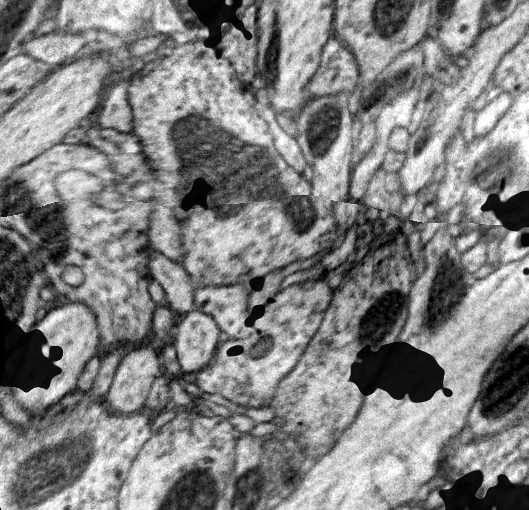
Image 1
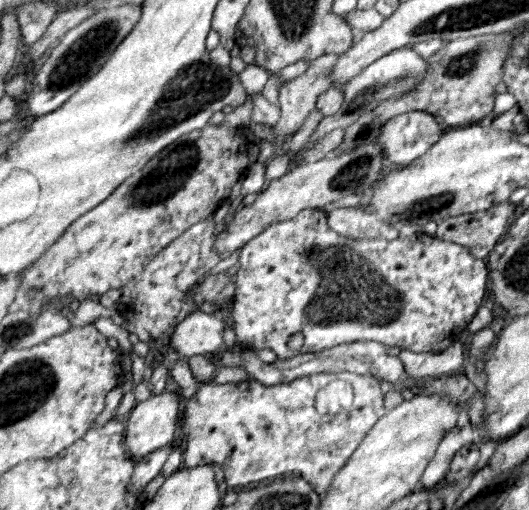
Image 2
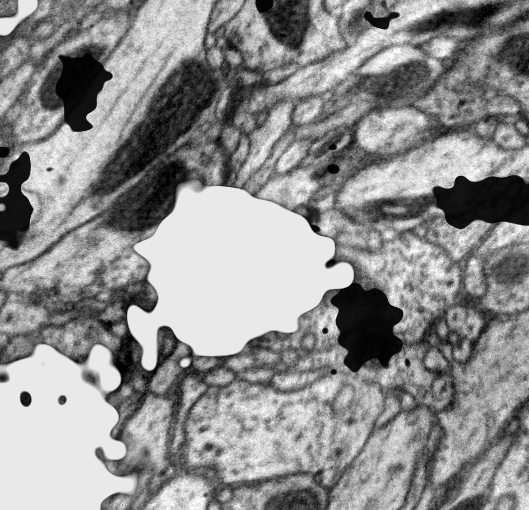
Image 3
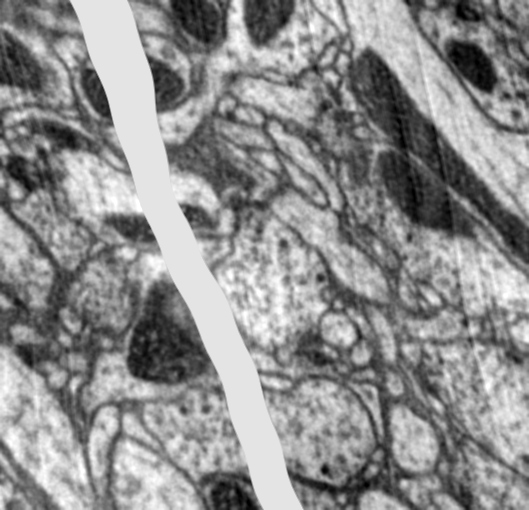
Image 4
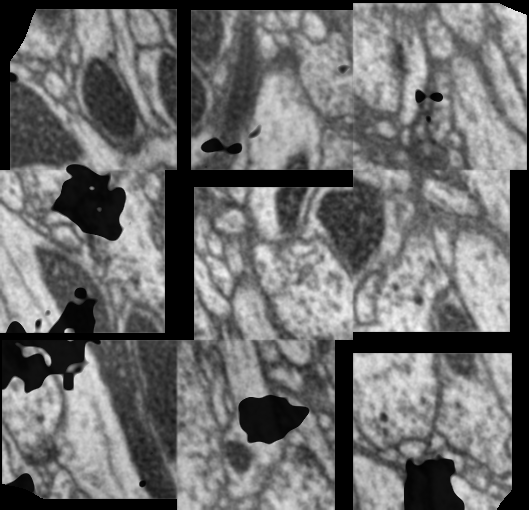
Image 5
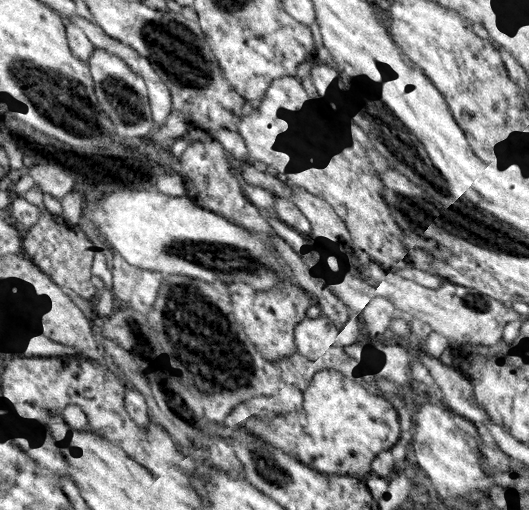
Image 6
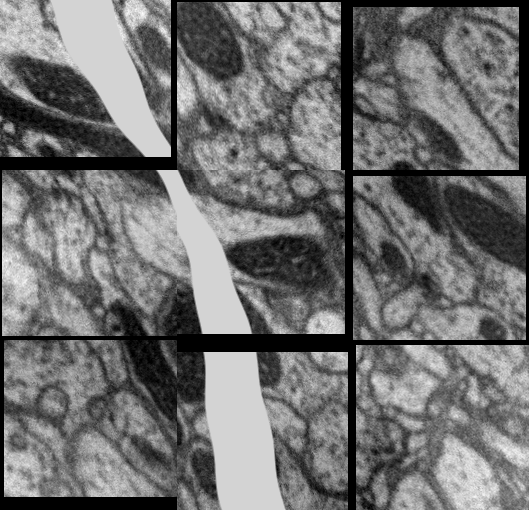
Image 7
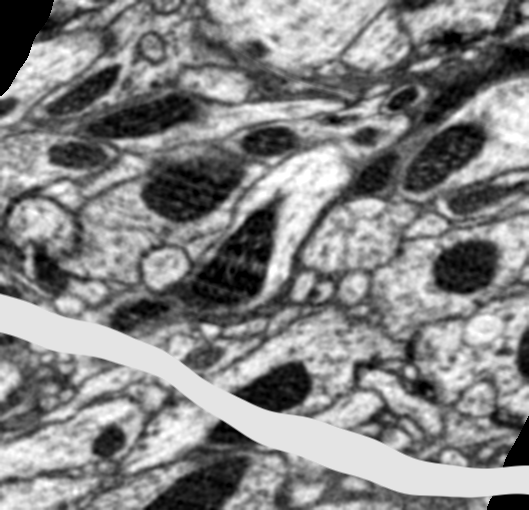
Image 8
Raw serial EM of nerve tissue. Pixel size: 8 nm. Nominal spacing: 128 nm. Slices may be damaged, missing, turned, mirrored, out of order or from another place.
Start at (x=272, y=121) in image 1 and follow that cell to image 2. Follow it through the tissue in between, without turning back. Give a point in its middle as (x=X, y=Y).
(x=356, y=222)

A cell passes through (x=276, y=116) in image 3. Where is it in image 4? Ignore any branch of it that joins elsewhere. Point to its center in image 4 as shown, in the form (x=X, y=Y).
(x=296, y=145)

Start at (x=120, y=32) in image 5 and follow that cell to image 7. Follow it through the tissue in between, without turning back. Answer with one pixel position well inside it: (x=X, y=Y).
(x=186, y=97)

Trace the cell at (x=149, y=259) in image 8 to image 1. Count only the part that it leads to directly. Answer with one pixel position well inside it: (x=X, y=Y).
(x=195, y=340)

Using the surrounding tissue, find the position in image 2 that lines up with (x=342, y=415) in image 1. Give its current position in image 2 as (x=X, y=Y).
(x=87, y=227)

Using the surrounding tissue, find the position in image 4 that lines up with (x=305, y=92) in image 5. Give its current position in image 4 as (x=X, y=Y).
(x=84, y=208)

